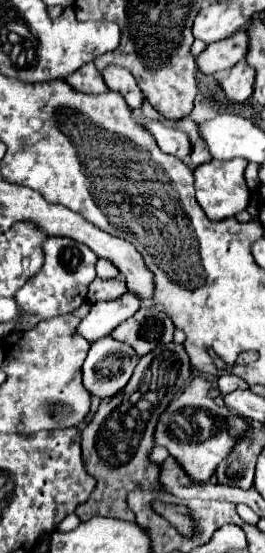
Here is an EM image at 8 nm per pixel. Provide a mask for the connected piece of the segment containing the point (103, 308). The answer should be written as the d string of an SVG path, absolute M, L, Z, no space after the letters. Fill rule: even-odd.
M131 292L119 296L117 300L97 302L91 306L91 312L81 320L75 334L85 336L85 340L93 344L99 338L109 336L113 328L117 328L123 320L133 316L139 308L141 308L141 300Z

